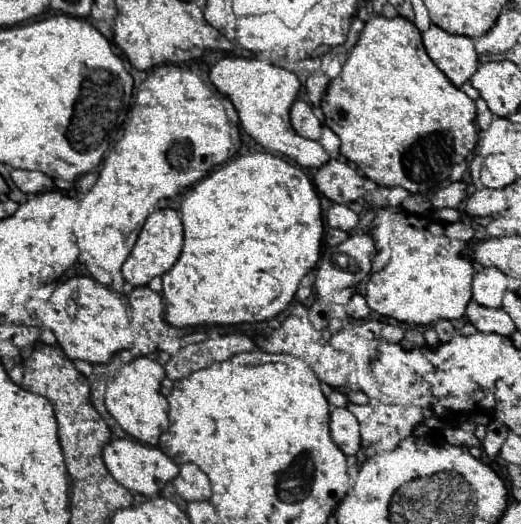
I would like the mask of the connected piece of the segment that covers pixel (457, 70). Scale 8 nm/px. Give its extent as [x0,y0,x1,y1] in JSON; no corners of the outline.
[423,26,479,88]

